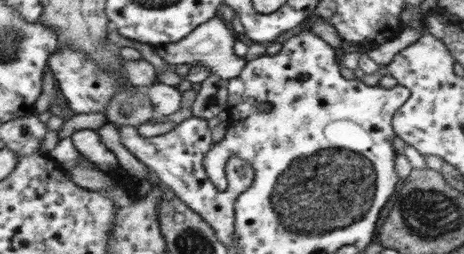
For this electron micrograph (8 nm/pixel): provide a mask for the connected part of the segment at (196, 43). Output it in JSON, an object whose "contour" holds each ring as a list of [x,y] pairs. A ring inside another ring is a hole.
{"contour":[[[217,16],[200,24],[191,34],[188,34],[179,42],[161,44],[154,47],[157,54],[172,65],[189,64],[190,66],[206,66],[209,75],[213,74],[219,78],[230,80],[237,78],[244,71],[244,66],[248,63],[245,57],[239,56],[235,52],[237,40],[233,31],[234,29],[231,30],[221,16]]]}

